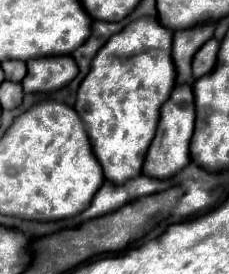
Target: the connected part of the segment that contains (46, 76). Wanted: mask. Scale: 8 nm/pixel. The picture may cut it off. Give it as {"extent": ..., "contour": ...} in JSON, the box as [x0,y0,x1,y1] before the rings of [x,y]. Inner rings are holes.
{"extent":[22,55,78,93],"contour":[[[70,55],[38,57],[26,61],[28,73],[22,79],[26,93],[46,93],[68,85],[78,75],[78,65]]]}

